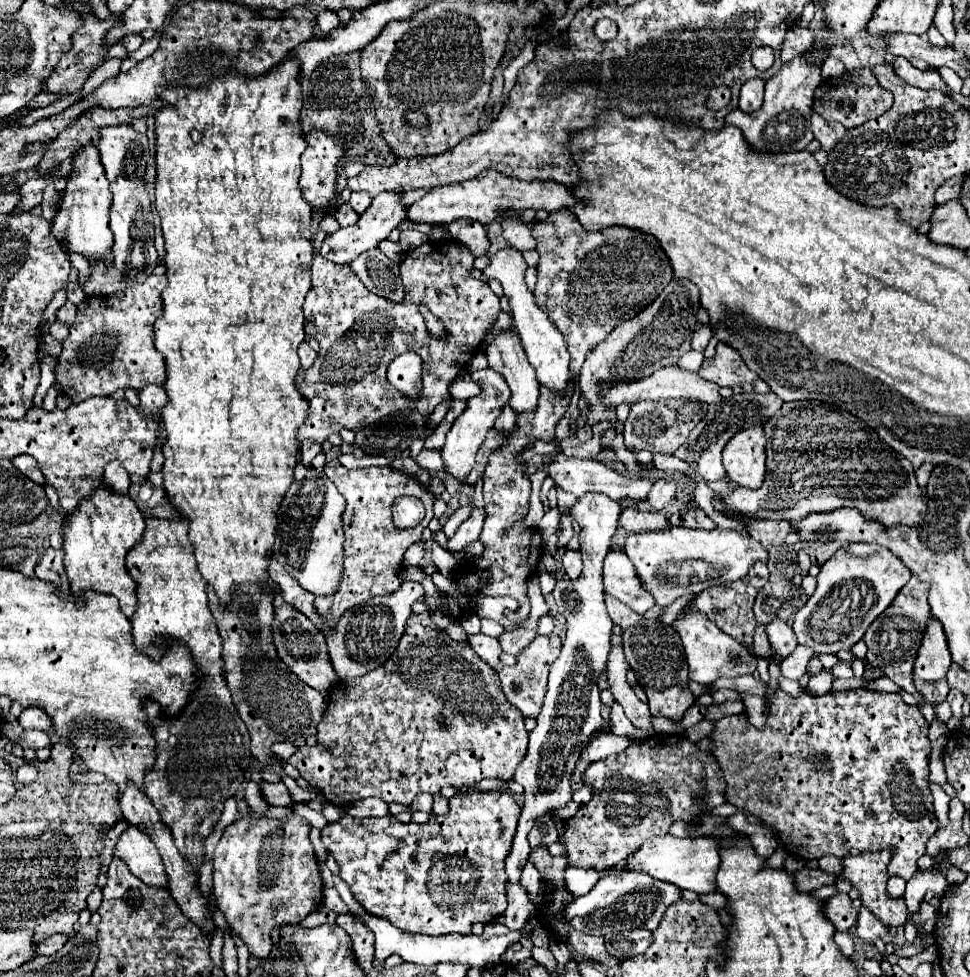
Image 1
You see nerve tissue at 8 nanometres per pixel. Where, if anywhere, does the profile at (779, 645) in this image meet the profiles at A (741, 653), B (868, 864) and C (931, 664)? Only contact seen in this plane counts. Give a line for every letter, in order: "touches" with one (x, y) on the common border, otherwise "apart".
A: apart
B: apart
C: apart

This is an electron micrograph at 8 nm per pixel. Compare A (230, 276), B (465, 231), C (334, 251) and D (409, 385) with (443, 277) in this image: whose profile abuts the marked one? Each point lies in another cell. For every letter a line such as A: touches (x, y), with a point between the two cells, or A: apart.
A: touches (307, 406)
B: touches (466, 247)
C: touches (331, 261)
D: touches (420, 375)

